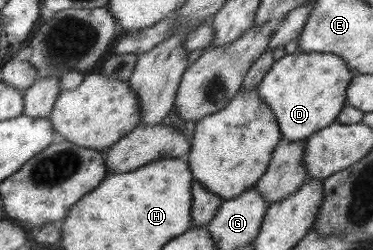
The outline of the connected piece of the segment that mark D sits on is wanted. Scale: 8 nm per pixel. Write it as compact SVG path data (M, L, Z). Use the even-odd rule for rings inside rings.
M298 50L276 60L256 90L272 109L281 136L294 142L305 140L317 130L338 120L346 105L346 90L355 74L346 61L337 55Z

